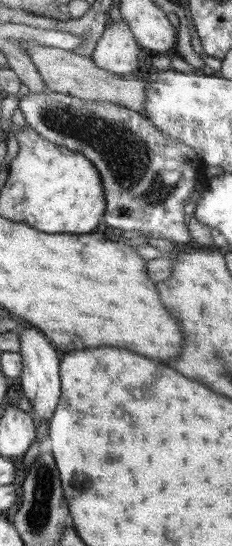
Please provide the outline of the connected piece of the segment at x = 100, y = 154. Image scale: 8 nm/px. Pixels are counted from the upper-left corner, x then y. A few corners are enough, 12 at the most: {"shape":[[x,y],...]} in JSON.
{"shape":[[22,95],[44,139],[99,169],[110,230],[190,243],[194,148],[130,108]]}

